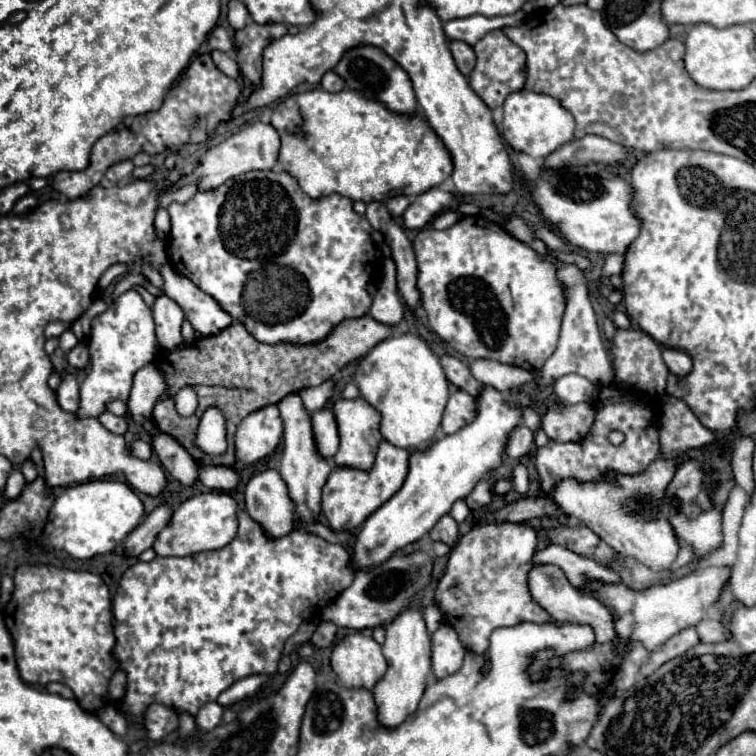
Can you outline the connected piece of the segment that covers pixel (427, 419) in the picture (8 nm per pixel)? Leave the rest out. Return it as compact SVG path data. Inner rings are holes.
M412 334L382 340L364 356L364 360L360 360L356 384L362 398L382 414L380 432L390 444L414 450L428 444L438 434L450 392L442 366L424 340Z

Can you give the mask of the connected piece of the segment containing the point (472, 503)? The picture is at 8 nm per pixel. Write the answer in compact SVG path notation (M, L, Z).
M482 480L482 482L470 492L470 496L466 498L466 502L468 502L470 510L474 510L474 508L480 508L480 506L486 506L486 504L490 502L490 498L492 498L490 480Z

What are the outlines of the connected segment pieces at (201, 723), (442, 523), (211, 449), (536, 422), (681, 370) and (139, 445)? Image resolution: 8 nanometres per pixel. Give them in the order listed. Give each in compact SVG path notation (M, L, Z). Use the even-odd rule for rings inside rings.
M208 702L208 704L204 704L200 710L198 710L198 714L196 714L196 724L198 724L198 728L202 728L202 730L210 730L210 728L216 728L220 722L222 722L222 712L224 712L224 708L218 704L218 702Z
M446 514L430 530L430 538L438 540L438 542L444 542L448 546L454 546L458 542L458 538L460 538L460 526L458 526L458 522L450 514Z
M208 408L196 432L196 444L208 454L226 450L226 422L218 408Z
M526 408L526 412L524 412L524 426L530 428L532 432L536 432L536 430L542 426L540 414L536 414L532 408Z
M664 348L662 356L664 356L664 362L666 362L666 366L670 368L670 372L674 376L684 378L692 372L692 358L686 352L674 350L674 348Z
M136 440L136 442L132 444L132 454L134 454L134 456L138 456L138 458L148 460L148 458L152 456L152 446L150 446L150 442Z

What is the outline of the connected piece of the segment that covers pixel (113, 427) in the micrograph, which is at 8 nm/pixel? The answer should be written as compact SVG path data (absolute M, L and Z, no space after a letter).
M104 412L102 416L98 416L98 420L110 430L110 432L114 432L114 434L126 434L126 430L128 430L128 422L126 422L126 418L120 418L120 416L114 416L114 414L110 414L110 412Z

